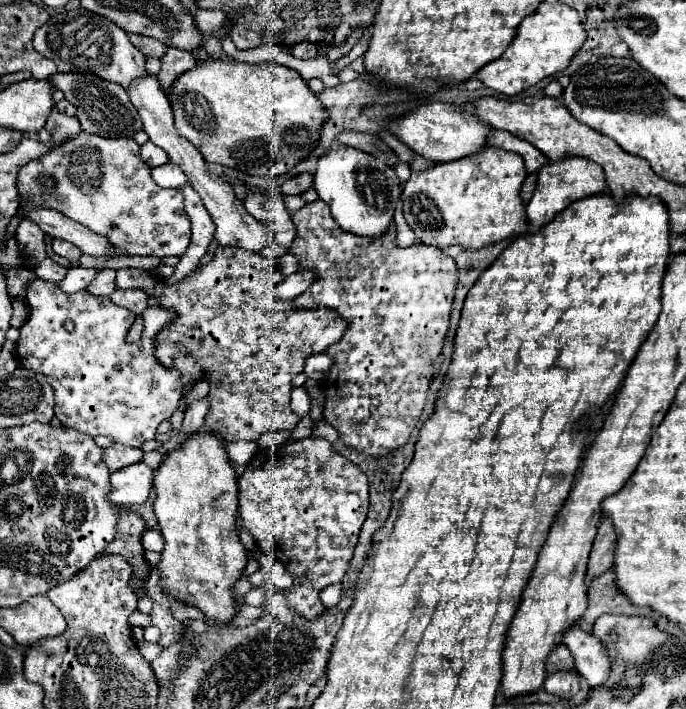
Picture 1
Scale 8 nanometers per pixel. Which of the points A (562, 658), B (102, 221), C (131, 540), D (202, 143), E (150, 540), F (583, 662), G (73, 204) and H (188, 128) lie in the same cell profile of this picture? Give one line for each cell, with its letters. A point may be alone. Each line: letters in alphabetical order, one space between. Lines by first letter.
A
B G
C
D H
E
F

